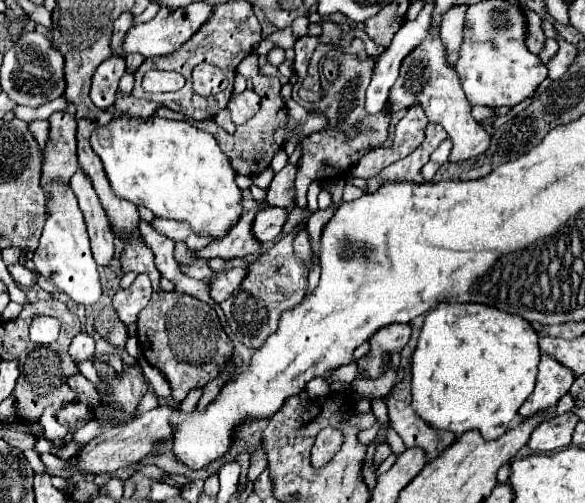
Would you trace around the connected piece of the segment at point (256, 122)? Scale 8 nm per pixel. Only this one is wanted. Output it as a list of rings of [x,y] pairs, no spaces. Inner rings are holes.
[[[250,54],[246,56],[240,66],[238,66],[238,72],[242,76],[248,76],[248,80],[252,82],[252,88],[254,92],[262,98],[262,104],[260,104],[260,110],[254,118],[250,118],[248,122],[244,122],[244,126],[236,126],[236,132],[234,134],[228,134],[226,130],[222,130],[214,120],[202,120],[202,122],[196,122],[198,128],[210,132],[220,148],[232,158],[232,166],[238,174],[242,176],[256,176],[260,174],[262,170],[266,170],[274,158],[276,152],[280,152],[284,148],[284,144],[292,138],[292,136],[298,136],[298,132],[294,130],[294,126],[290,124],[290,114],[288,114],[288,108],[284,104],[284,100],[280,98],[280,82],[278,78],[272,78],[272,76],[264,76],[260,74],[260,68],[258,68],[258,54]]]

